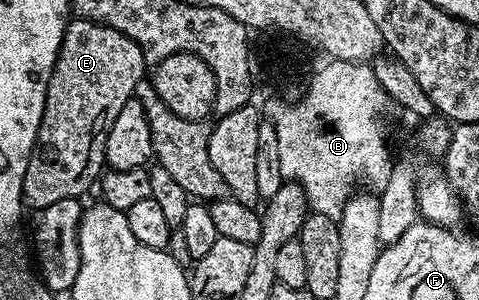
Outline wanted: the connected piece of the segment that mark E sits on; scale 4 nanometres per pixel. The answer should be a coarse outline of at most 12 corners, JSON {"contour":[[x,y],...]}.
{"contour":[[72,17],[25,168],[32,211],[105,170],[144,47]]}

